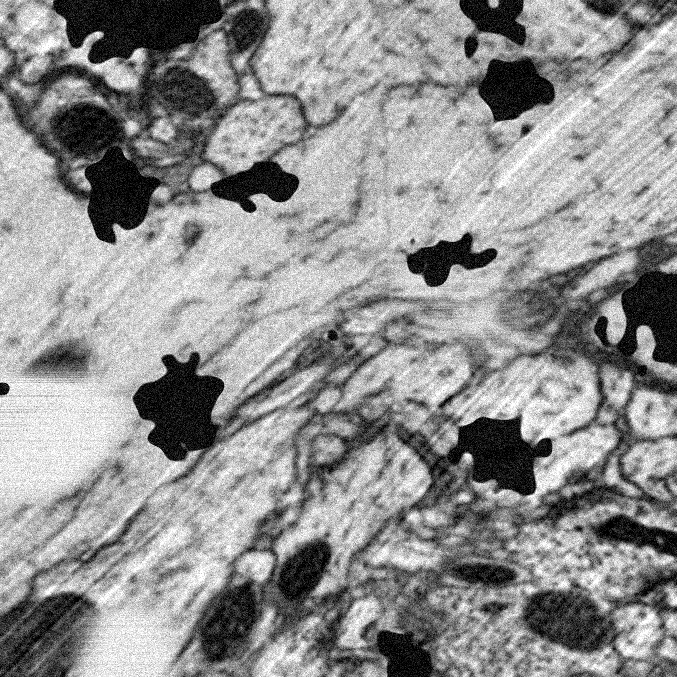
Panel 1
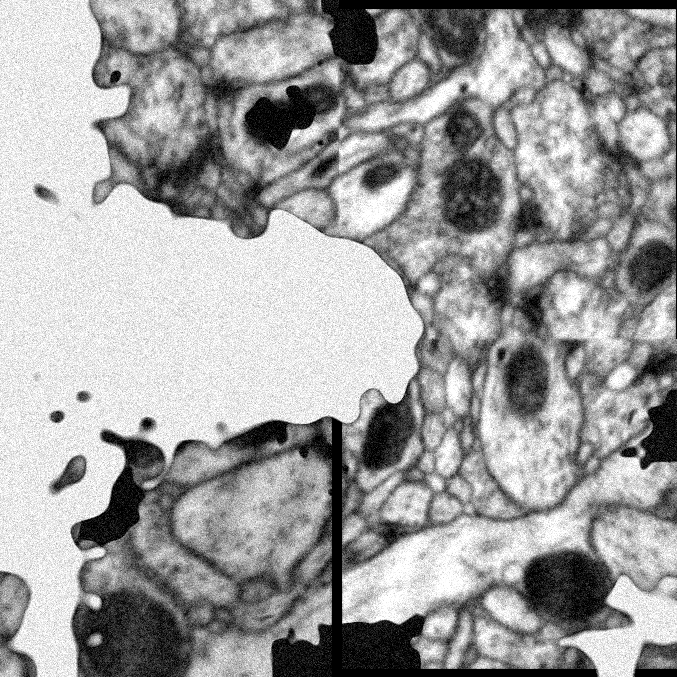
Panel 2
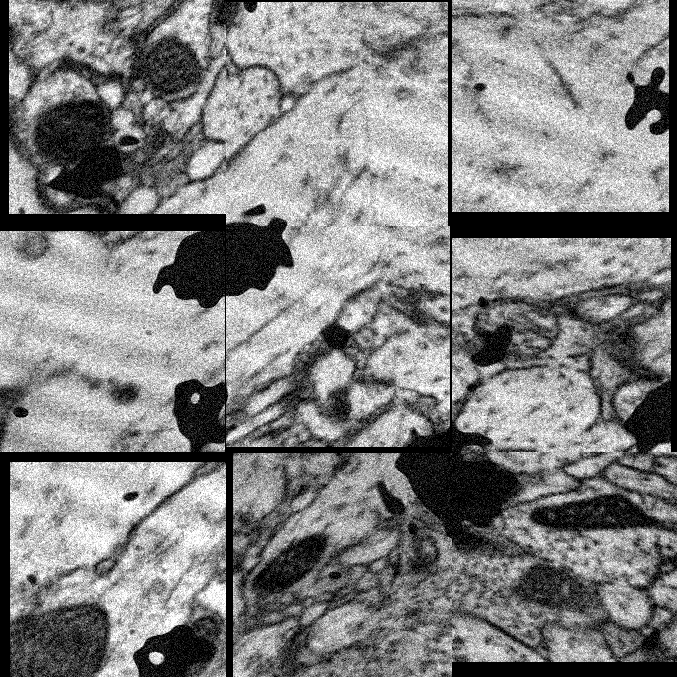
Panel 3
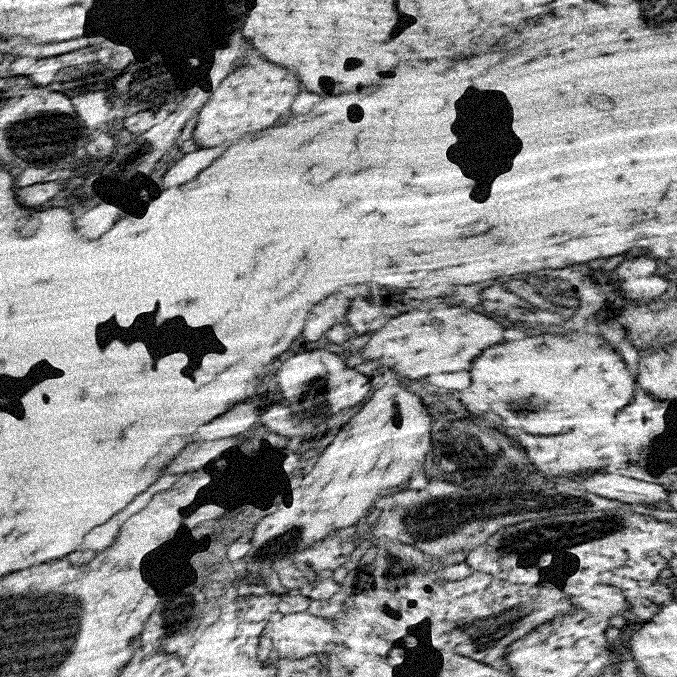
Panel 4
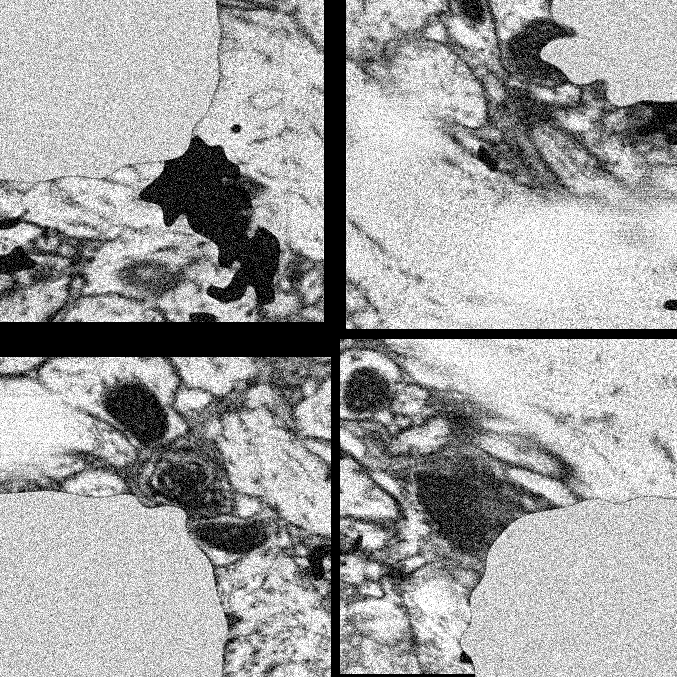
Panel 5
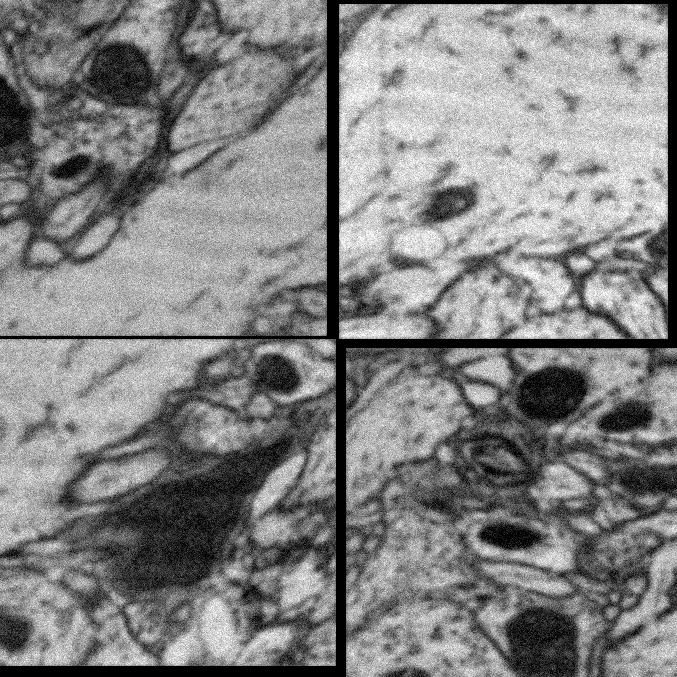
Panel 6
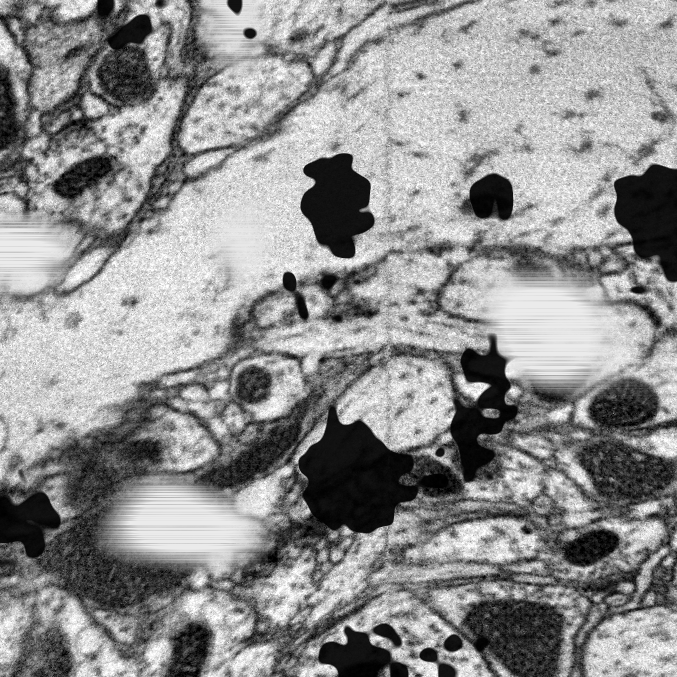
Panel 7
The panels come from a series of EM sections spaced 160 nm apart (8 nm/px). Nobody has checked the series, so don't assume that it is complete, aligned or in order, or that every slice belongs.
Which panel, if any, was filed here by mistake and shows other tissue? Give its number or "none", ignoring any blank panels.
2

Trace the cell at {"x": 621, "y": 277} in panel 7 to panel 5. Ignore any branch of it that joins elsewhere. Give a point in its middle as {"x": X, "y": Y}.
{"x": 17, "y": 315}

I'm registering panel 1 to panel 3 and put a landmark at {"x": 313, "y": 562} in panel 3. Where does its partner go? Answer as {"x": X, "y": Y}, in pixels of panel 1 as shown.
{"x": 321, "y": 556}

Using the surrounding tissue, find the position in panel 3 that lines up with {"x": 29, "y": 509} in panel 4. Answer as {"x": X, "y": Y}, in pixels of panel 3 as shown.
{"x": 39, "y": 520}

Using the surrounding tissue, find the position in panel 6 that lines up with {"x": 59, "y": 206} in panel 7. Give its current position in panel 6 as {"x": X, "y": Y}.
{"x": 51, "y": 193}

